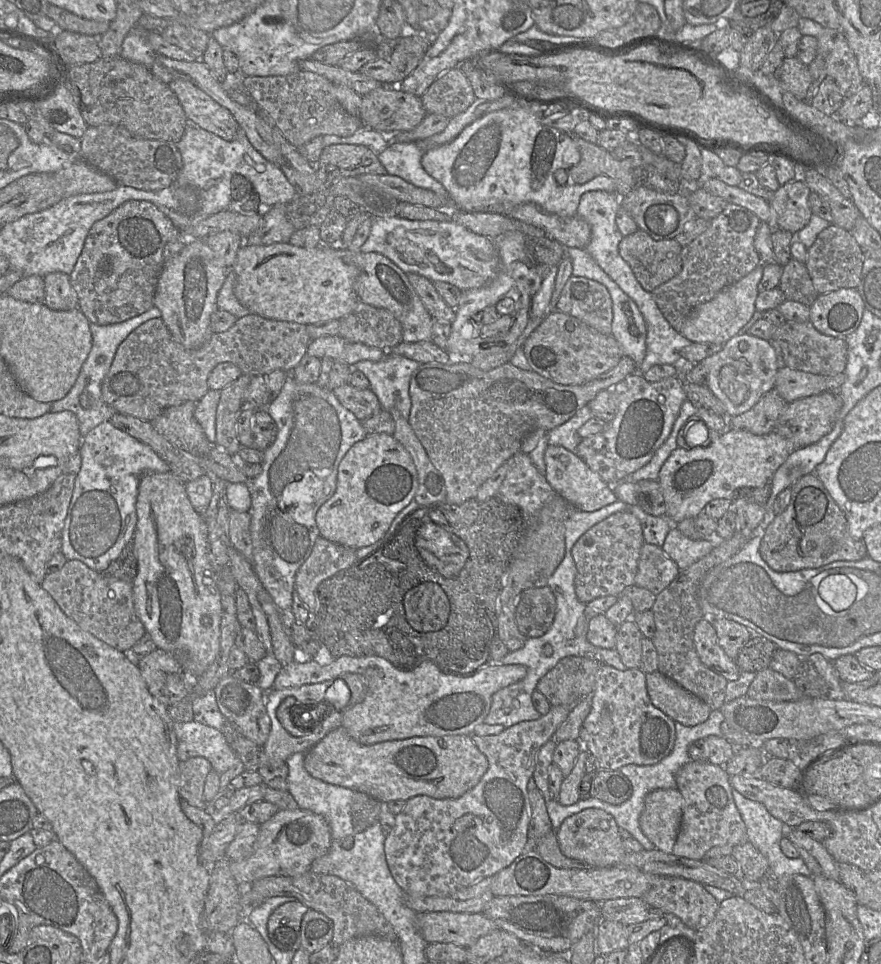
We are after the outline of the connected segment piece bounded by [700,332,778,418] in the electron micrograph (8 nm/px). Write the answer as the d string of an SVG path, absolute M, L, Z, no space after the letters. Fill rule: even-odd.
M748 332L735 335L723 344L720 351L704 358L700 363L708 372L706 386L723 404L727 418L748 411L766 392L773 389L778 371L775 351L770 341L752 336ZM724 365L733 366L747 382L748 395L739 405L732 403L719 386L719 371Z

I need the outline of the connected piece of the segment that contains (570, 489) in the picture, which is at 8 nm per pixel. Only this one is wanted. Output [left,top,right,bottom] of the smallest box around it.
[545,444,618,512]

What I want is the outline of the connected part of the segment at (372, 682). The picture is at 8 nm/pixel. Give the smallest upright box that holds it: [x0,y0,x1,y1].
[273,650,527,745]

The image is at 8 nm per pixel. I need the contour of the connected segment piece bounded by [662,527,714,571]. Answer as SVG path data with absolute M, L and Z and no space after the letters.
M673 527L663 543L663 551L677 564L680 571L709 554L714 548L708 539L692 540Z

